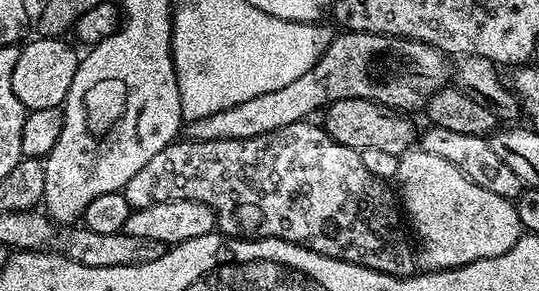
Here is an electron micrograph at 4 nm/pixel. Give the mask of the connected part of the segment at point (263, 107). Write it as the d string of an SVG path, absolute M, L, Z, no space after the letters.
M344 31L344 34L333 36L326 51L294 83L286 83L286 87L278 87L278 91L266 91L266 95L256 95L246 103L238 103L234 107L226 107L226 111L216 111L214 115L206 115L202 119L194 119L183 126L182 133L190 141L221 141L222 139L250 139L254 135L266 135L270 131L278 131L278 127L290 127L290 123L298 123L311 118L311 113L319 114L321 110L333 105L338 99L370 99L379 105L401 111L423 110L431 97L439 89L445 88L450 81L449 58L440 49L427 45L425 41L412 41L408 37L387 37L384 33L357 33Z

